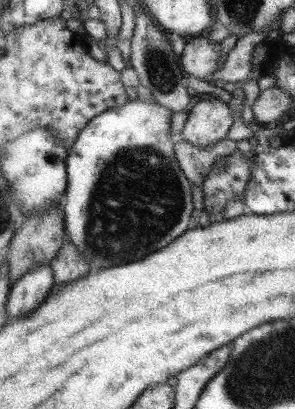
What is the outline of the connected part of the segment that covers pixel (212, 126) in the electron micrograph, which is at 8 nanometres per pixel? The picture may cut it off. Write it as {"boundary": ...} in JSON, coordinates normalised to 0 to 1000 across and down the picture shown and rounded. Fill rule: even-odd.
{"boundary":[[[736,240],[681,244],[637,274],[603,335],[668,362],[715,357],[749,337],[766,337],[786,298],[769,252]]]}

